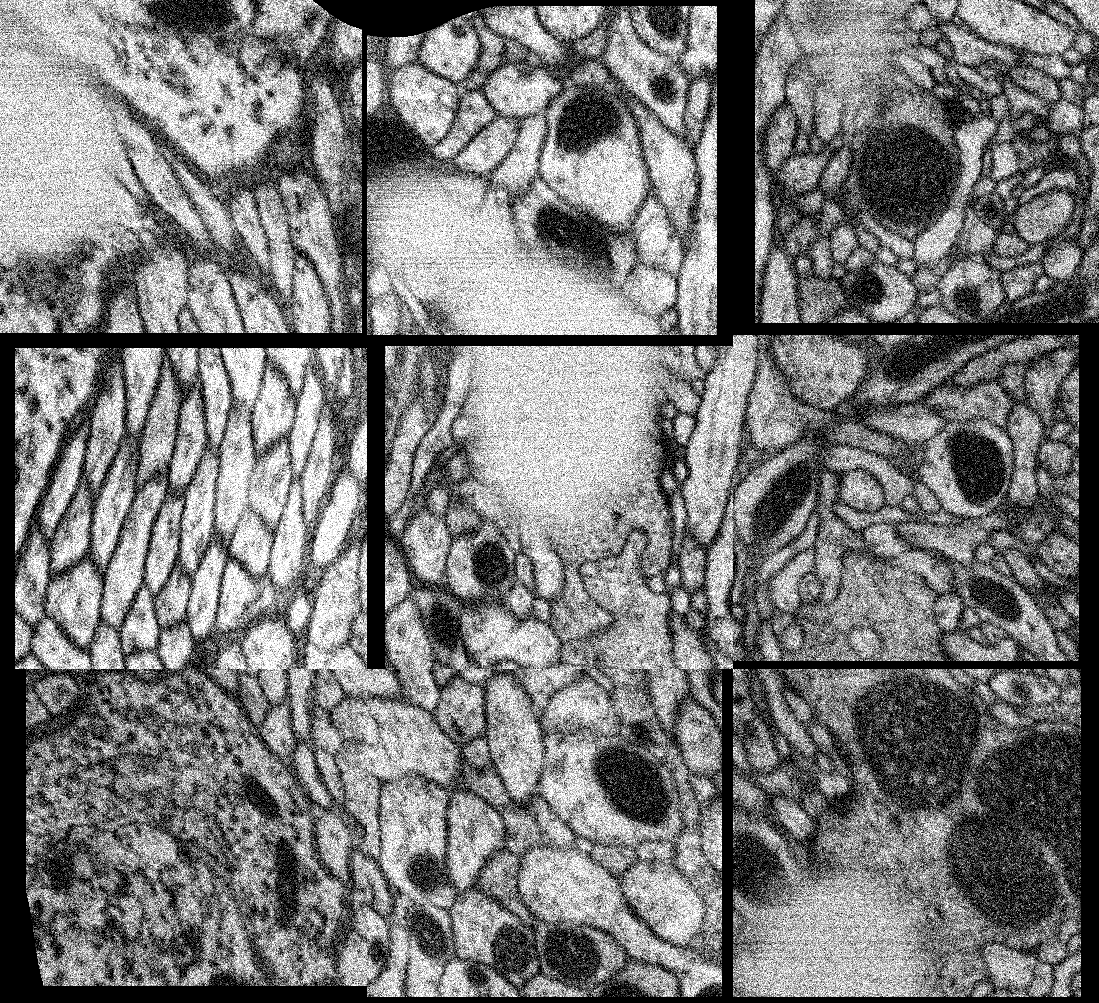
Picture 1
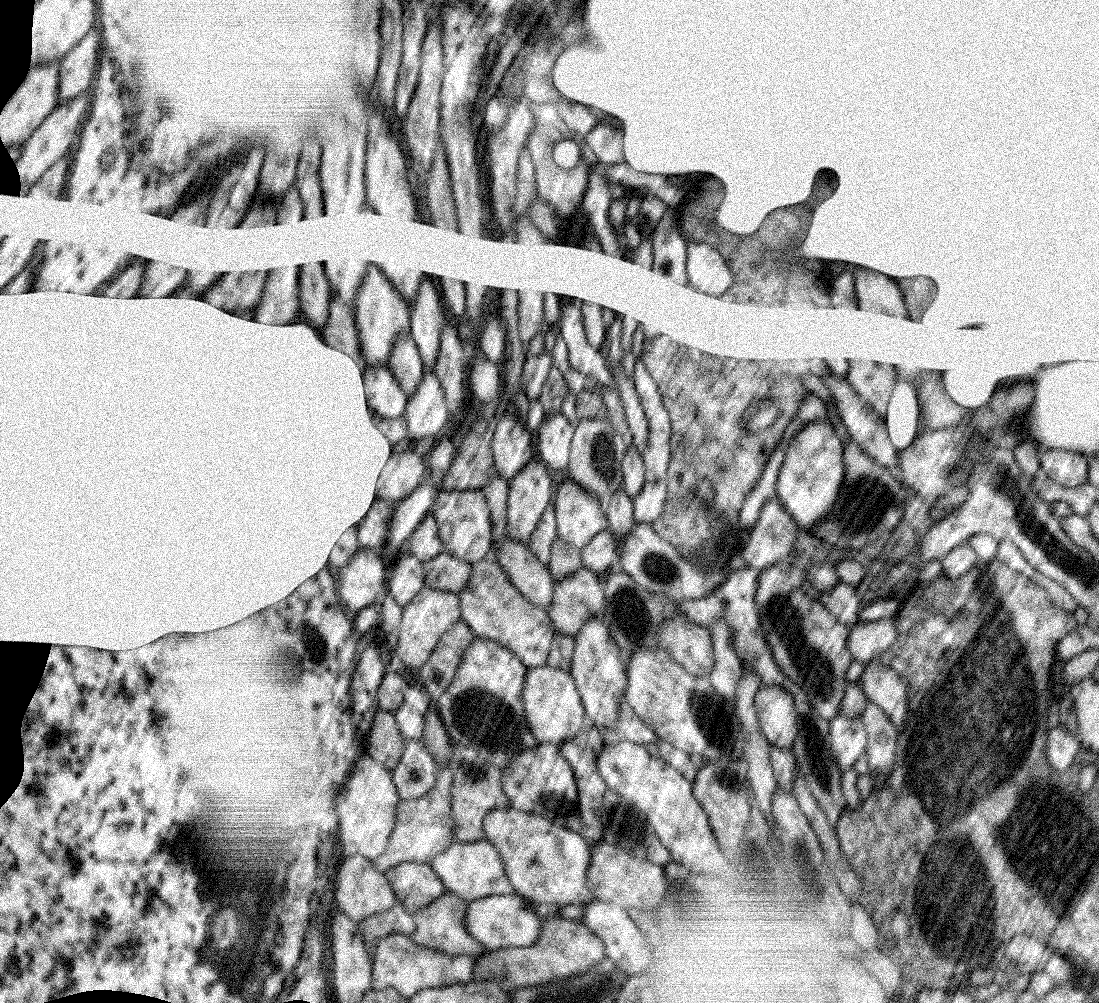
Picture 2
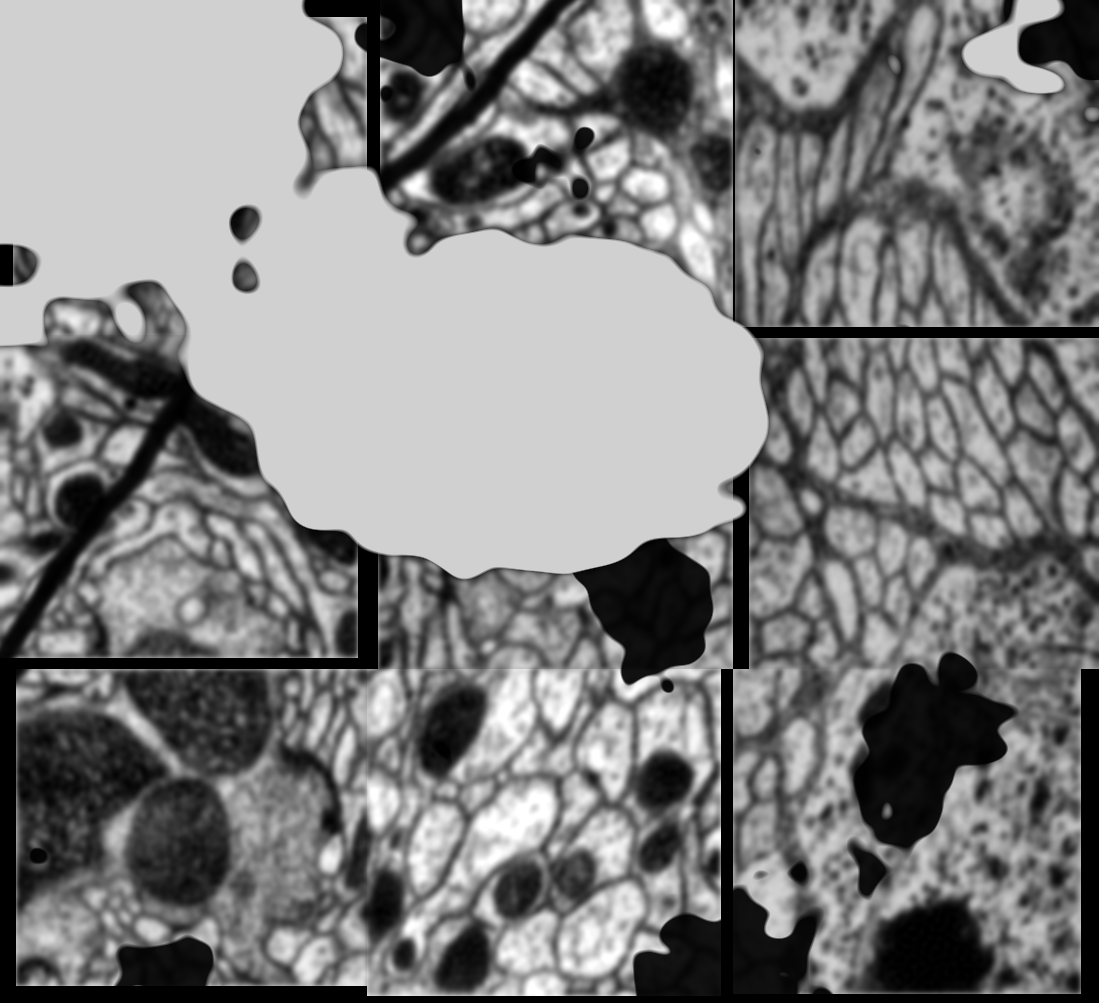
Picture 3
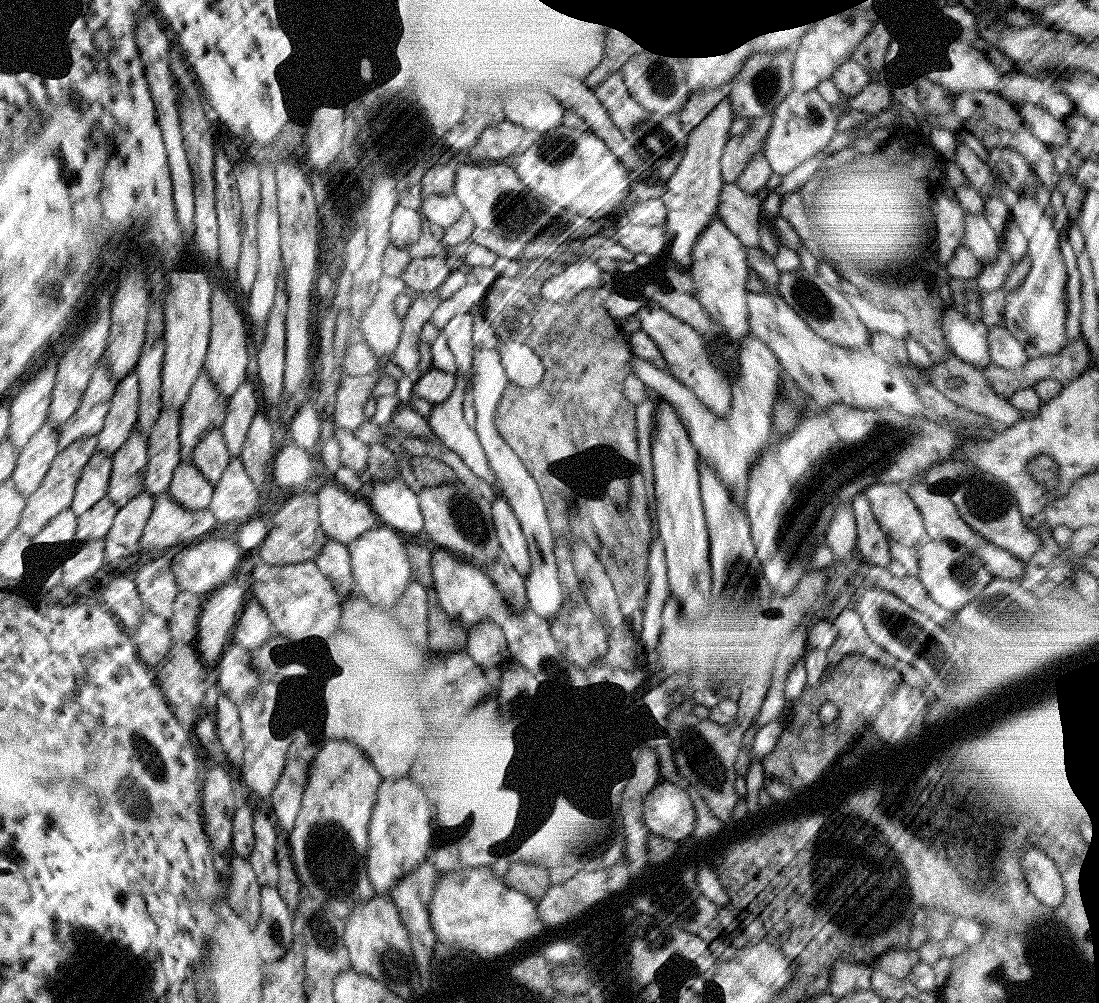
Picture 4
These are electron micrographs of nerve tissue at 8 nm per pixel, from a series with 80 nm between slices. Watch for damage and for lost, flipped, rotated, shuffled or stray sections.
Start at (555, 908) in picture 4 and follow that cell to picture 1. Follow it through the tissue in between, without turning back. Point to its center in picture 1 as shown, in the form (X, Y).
(653, 890)

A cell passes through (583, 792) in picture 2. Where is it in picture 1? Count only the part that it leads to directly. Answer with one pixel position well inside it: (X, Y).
(498, 879)

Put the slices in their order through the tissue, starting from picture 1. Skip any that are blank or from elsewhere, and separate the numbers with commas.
1, 3, 4, 2

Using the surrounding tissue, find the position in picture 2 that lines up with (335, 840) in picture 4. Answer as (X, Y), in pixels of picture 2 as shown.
(485, 702)

